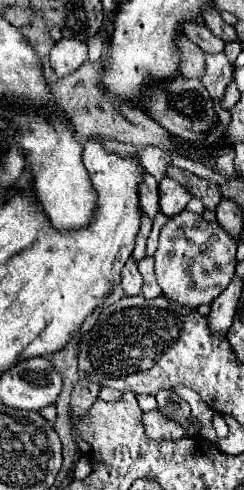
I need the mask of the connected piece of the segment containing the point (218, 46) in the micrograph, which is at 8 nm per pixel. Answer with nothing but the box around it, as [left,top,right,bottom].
[183,24,225,54]

